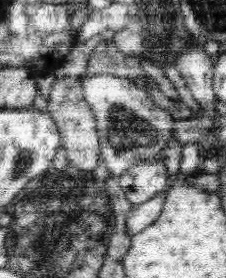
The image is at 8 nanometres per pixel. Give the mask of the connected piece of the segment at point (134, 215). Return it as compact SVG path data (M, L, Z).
M163 189L144 203L134 205L127 214L128 217L125 224L127 237L132 238L134 234L140 233L157 220L157 217L162 213L166 196L167 190Z

